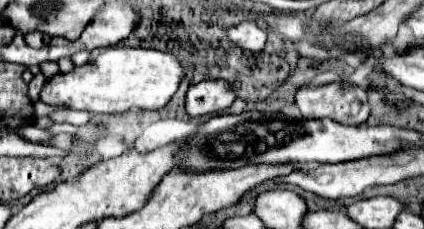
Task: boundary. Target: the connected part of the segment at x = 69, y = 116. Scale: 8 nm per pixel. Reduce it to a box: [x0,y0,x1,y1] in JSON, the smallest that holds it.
[49,110,91,126]

